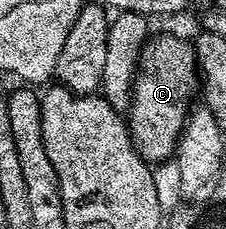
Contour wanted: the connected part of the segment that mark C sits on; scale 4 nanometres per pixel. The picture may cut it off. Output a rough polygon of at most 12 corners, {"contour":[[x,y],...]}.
{"contour":[[147,39],[128,105],[147,162],[175,155],[200,84],[189,39]]}

